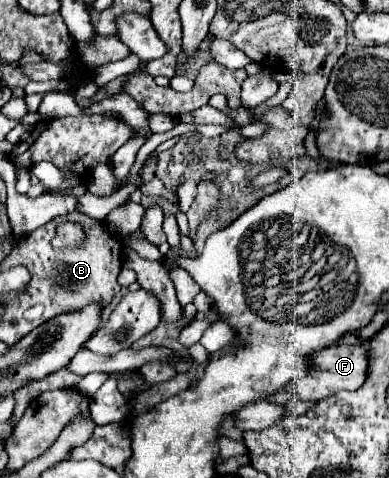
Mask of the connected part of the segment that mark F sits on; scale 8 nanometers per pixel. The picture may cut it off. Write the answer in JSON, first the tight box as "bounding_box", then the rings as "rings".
{"bounding_box":[282,345,368,401],"rings":[[[332,345],[328,349],[320,349],[312,353],[312,369],[308,371],[308,377],[290,381],[282,391],[290,393],[300,401],[320,401],[320,397],[334,395],[340,389],[346,391],[356,391],[364,381],[366,381],[366,371],[368,371],[368,355],[366,355],[364,345]]]}

